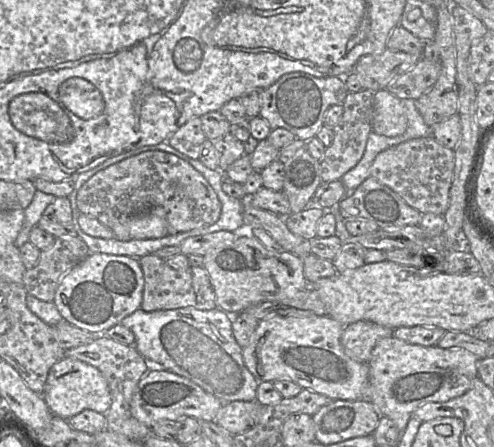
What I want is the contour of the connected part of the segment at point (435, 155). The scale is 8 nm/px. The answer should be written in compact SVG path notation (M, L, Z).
M429 136L412 139L380 152L373 161L370 175L420 213L444 215L449 207L454 166L453 150Z

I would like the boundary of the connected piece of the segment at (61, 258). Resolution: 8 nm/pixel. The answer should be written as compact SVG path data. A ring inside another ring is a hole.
M78 235L55 238L49 248L41 251L37 265L26 269L23 286L27 294L53 303L56 289L64 276L90 254L88 246Z

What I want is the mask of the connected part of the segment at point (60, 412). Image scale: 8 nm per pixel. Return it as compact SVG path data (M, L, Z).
M63 357L49 370L42 396L53 415L69 419L84 410L105 414L111 406L108 384L95 367L76 359Z

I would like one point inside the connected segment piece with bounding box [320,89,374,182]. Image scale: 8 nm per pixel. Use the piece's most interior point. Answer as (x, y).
(351, 133)

